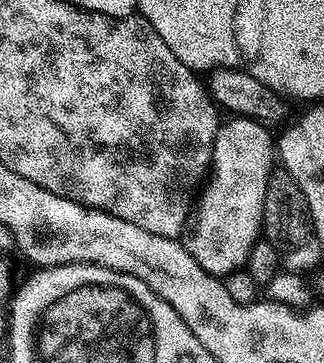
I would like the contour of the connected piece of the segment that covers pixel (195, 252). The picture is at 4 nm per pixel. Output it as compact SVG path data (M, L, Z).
M245 116L225 119L216 131L210 175L182 233L190 258L211 276L223 278L245 267L251 248L261 239L266 186L274 171L274 136L268 132L269 125Z

